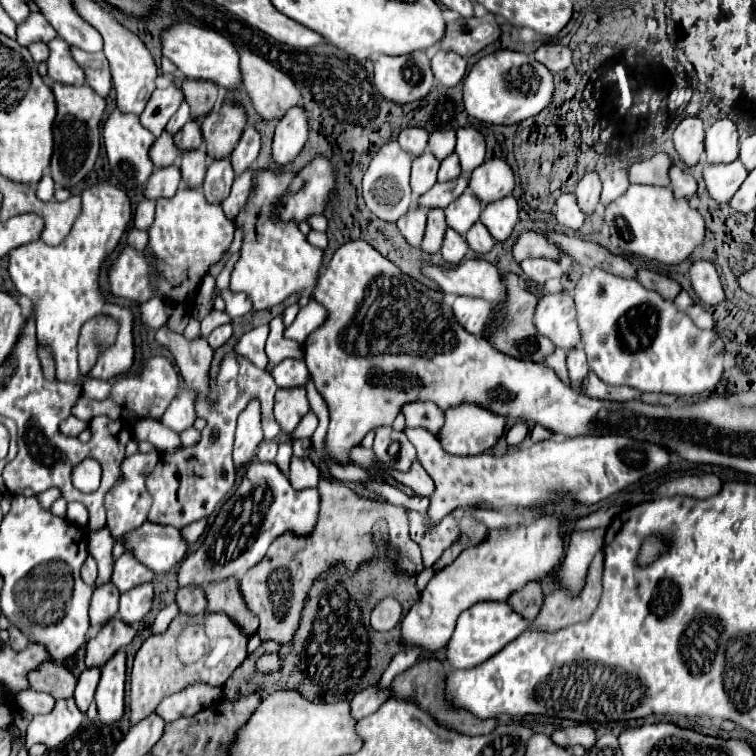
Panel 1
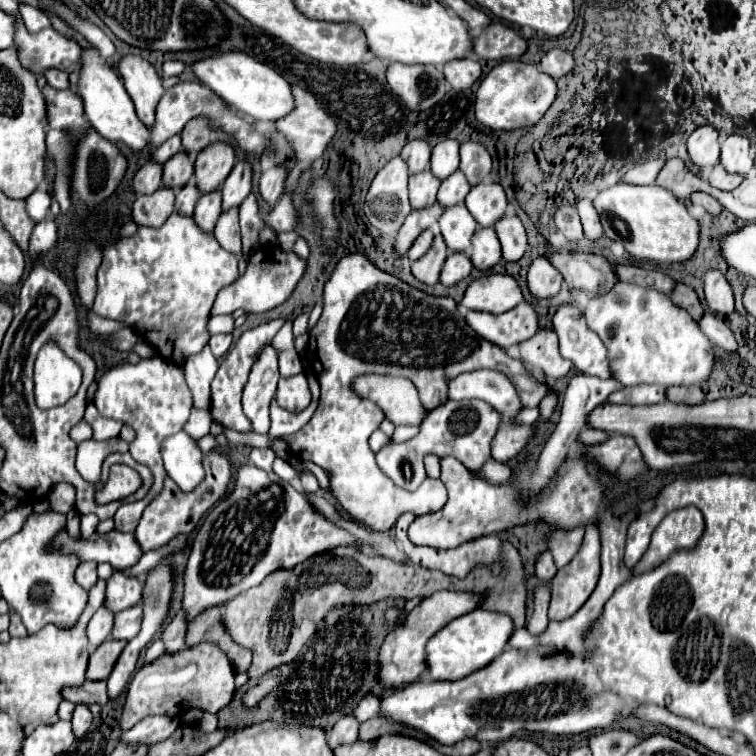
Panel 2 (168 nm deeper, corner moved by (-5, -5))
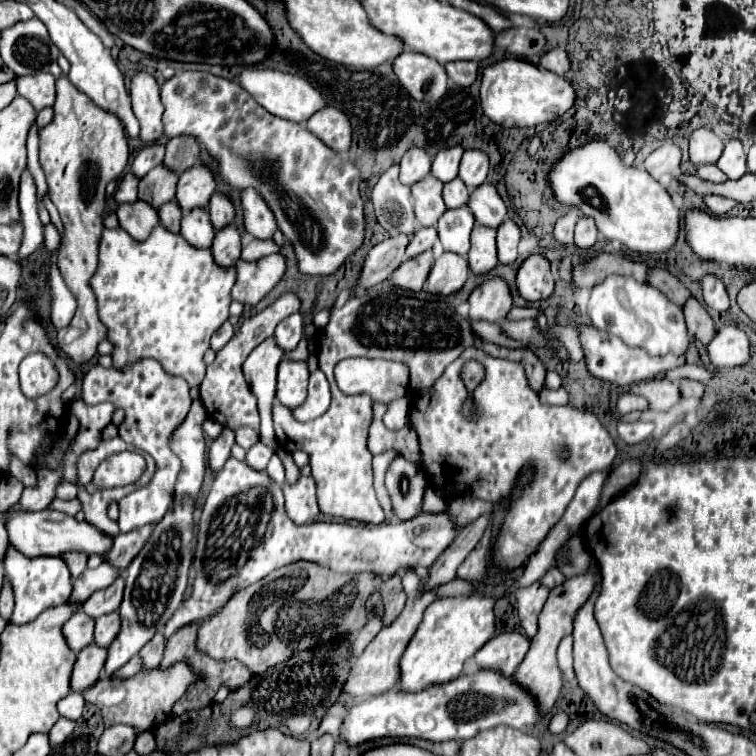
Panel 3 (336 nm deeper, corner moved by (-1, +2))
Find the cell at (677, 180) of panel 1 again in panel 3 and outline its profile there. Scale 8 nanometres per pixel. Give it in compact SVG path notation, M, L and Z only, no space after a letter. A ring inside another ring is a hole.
M707 195L705 197L705 205L709 207L709 211L713 215L725 215L729 213L737 203L733 203L733 199L727 199L727 197L721 197L721 195Z

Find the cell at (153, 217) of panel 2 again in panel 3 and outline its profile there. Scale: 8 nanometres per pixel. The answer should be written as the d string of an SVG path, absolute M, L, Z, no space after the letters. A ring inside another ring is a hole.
M143 201L121 205L117 209L117 217L119 217L119 227L137 241L145 241L151 235L153 227L159 225L157 211Z

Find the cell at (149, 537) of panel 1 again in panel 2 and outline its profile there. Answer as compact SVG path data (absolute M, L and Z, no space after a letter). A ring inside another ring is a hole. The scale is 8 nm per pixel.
M63 530L55 542L61 552L65 554L77 554L79 560L95 560L95 562L109 562L117 570L129 570L129 566L135 566L139 562L141 546L137 546L137 538L133 534L111 530L109 534L97 536L93 534L89 540L73 540Z

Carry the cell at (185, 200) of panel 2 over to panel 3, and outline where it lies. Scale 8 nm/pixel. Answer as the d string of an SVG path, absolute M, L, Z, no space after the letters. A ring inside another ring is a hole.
M165 203L159 209L159 221L165 229L179 233L179 225L181 225L181 209L177 203Z

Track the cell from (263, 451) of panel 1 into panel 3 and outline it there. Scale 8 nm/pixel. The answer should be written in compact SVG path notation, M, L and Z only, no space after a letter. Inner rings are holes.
M257 443L257 445L253 445L253 447L247 451L245 463L247 463L249 467L257 469L257 471L263 471L263 469L267 467L271 455L273 455L273 451L271 451L269 447L265 447L263 443Z

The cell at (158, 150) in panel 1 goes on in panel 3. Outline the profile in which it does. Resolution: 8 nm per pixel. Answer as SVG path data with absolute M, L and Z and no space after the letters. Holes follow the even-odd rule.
M127 173L123 177L123 181L119 183L115 195L113 195L115 203L121 205L121 203L133 203L133 201L137 201L137 183L139 183L139 179L133 177L131 173Z

